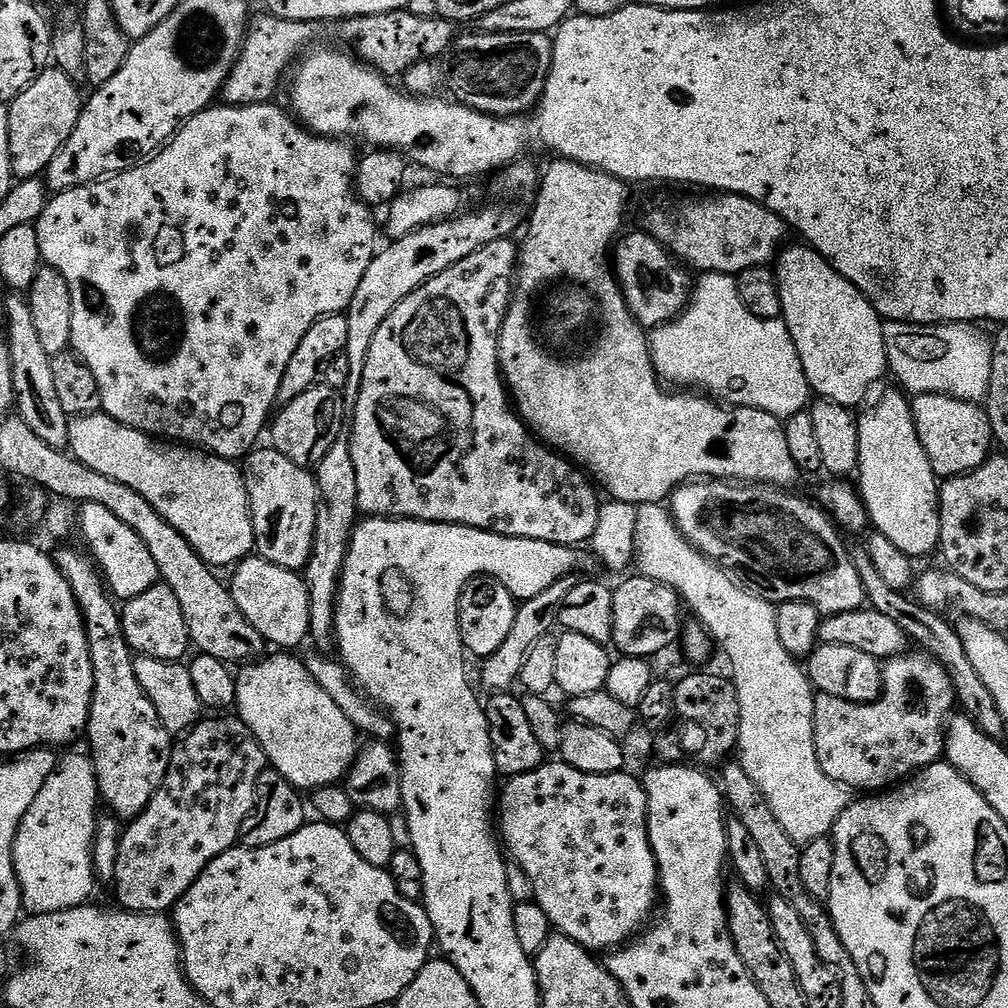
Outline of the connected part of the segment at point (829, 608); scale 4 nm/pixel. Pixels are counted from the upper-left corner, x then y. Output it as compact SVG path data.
M700 478L677 487L670 497L670 511L680 533L703 556L737 577L745 576L749 580L747 583L763 600L777 606L786 602L810 602L820 611L821 617L846 614L865 607L862 578L851 560L849 545L844 544L845 537L823 507L815 508L810 501L790 493L771 484Z

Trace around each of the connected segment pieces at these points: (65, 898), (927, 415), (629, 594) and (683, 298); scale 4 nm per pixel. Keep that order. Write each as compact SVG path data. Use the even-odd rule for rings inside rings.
M87 755L68 756L65 760L63 757L42 790L38 790L34 806L26 810L12 847L12 861L16 864L25 913L33 916L54 914L93 899L92 887L98 884L92 870L92 843L98 819L95 803L91 759Z
M922 394L915 397L911 405L922 450L926 450L926 458L930 458L937 477L964 476L981 468L990 458L994 448L992 427L987 411L979 403L942 394Z
M632 574L627 578L629 580L624 580L620 585L615 585L614 591L612 593L612 597L614 598L614 634L612 635L612 644L614 648L617 648L617 653L620 656L643 656L645 658L653 658L652 656L656 656L659 652L664 652L668 647L671 646L672 643L679 641L682 636L682 619L680 620L680 608L682 612L682 601L678 593L675 592L670 586L666 586L662 582L654 582L650 578L646 578L645 576L639 574Z
M642 230L629 234L615 245L614 271L635 320L645 330L651 330L677 318L684 311L692 288L690 280L688 284L687 271L673 259L667 248Z

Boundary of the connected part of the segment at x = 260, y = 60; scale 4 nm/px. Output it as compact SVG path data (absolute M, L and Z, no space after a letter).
M263 15L251 21L251 31L245 35L240 56L228 75L228 81L224 83L222 96L223 99L228 99L225 101L229 105L269 103L275 97L272 95L280 88L280 79L283 78L284 71L293 67L294 61L309 47L307 44L312 40L313 25L309 21L281 20L279 16Z

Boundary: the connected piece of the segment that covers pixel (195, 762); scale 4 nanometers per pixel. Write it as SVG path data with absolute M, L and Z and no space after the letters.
M224 714L221 720L201 719L196 727L175 741L170 766L146 810L120 833L116 863L116 900L126 912L164 914L194 886L214 858L237 847L240 831L254 810L258 778L266 770L262 746L254 734L235 715Z

